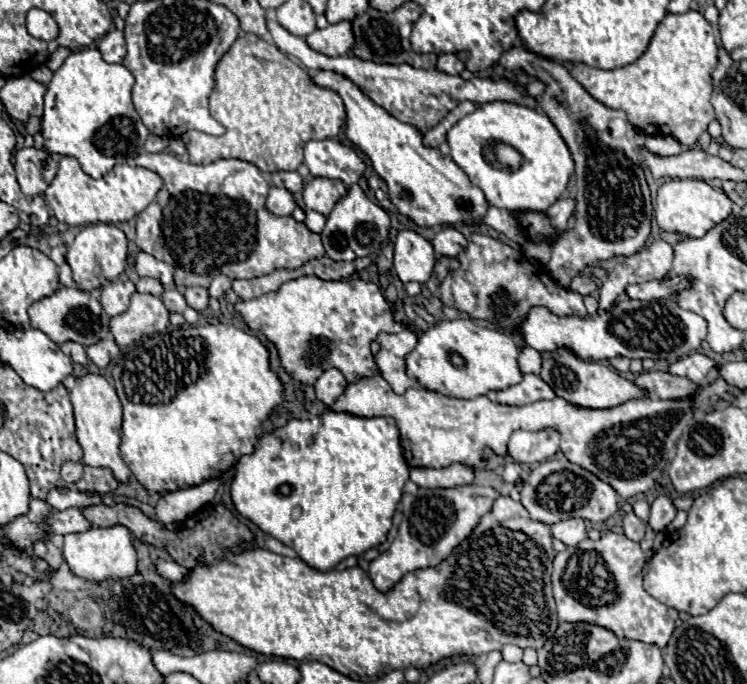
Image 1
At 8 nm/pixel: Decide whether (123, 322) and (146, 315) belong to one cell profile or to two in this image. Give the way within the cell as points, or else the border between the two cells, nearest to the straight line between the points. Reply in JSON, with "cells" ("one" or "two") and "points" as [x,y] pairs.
{"cells":"one","points":[[135,325]]}

